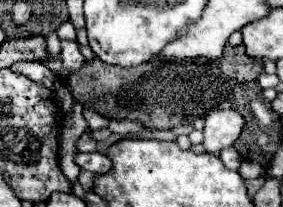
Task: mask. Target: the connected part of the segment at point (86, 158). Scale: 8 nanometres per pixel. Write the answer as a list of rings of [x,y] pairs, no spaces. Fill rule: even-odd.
[[[78,153],[74,161],[76,161],[76,165],[78,165],[80,169],[92,171],[92,173],[96,173],[96,175],[108,173],[110,167],[112,167],[110,159],[108,159],[106,155],[102,155],[102,153]]]

